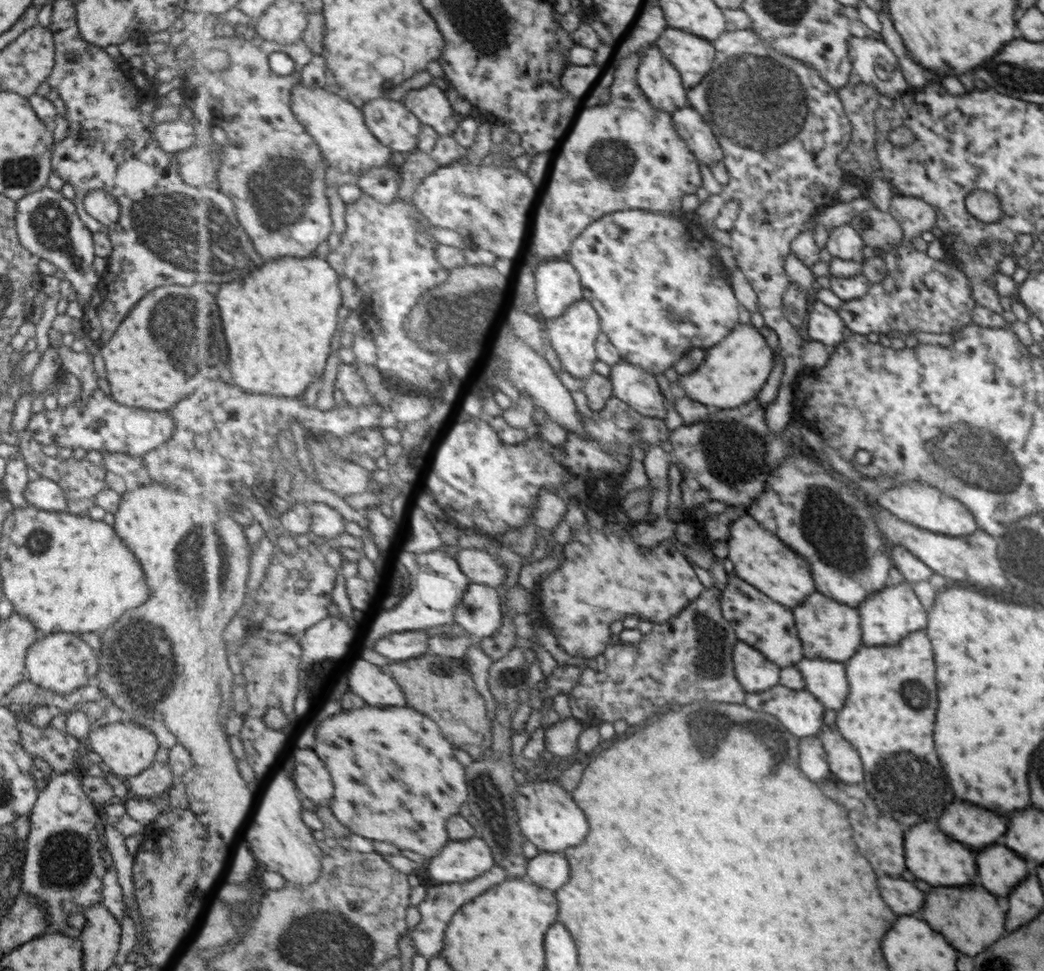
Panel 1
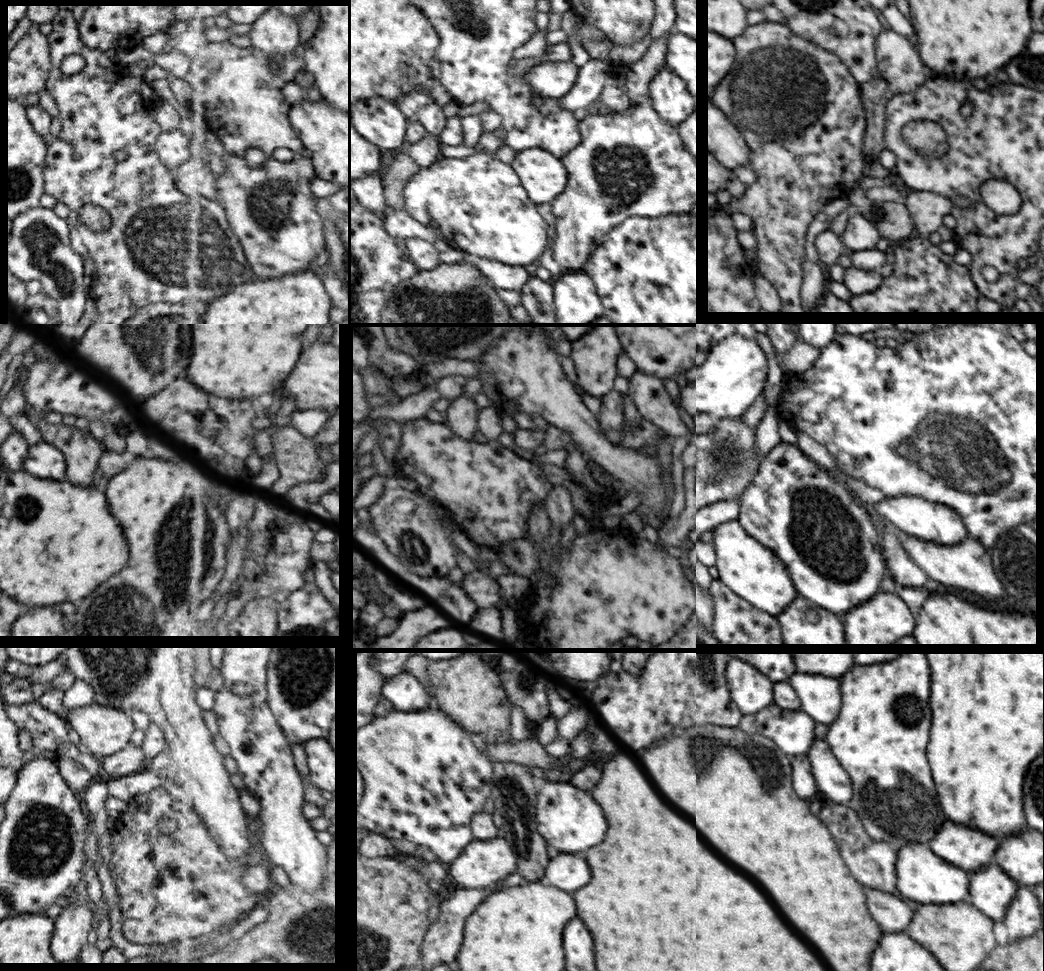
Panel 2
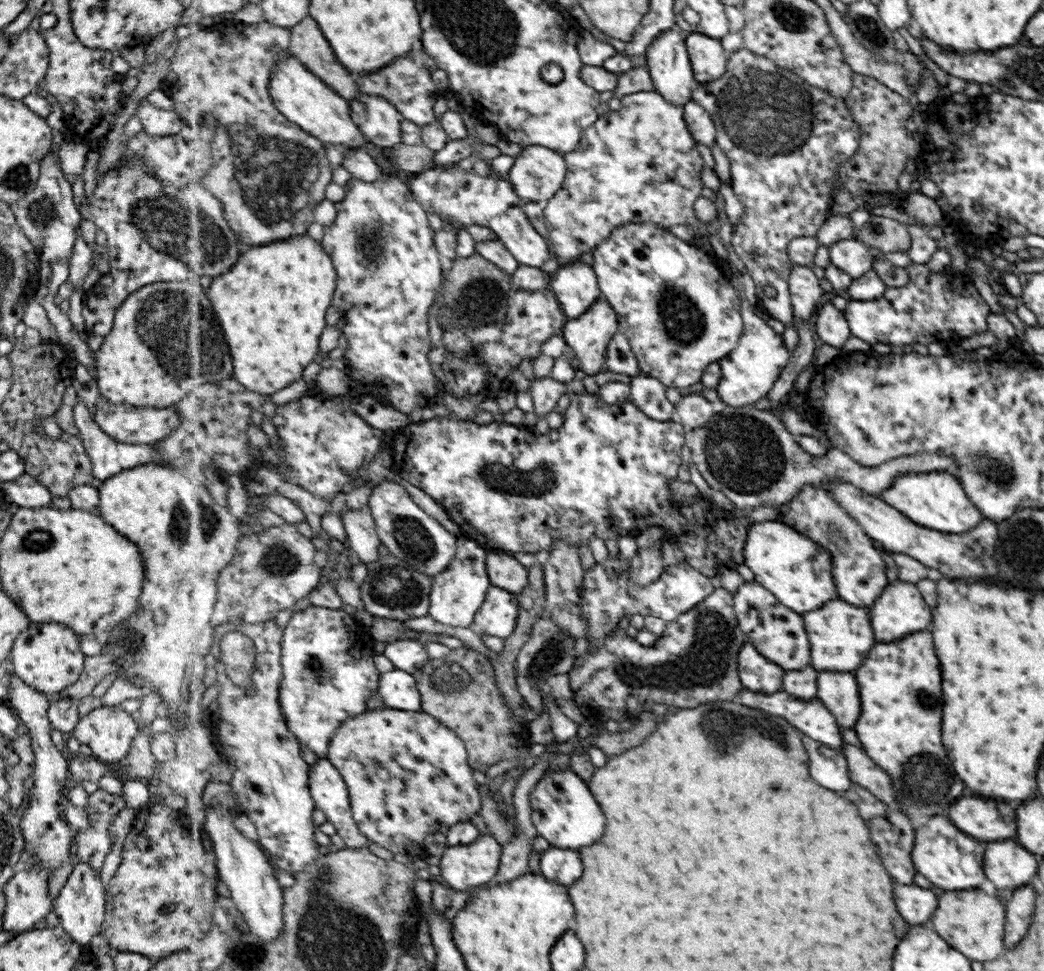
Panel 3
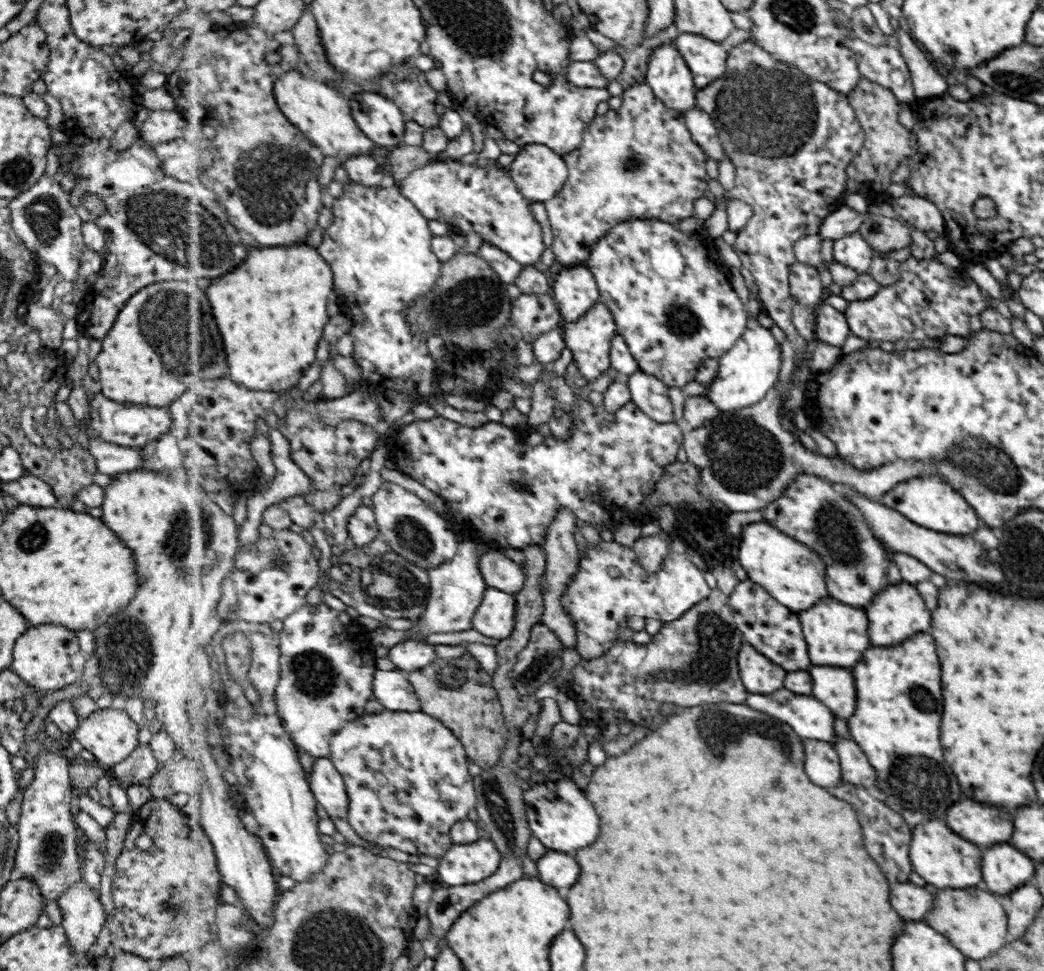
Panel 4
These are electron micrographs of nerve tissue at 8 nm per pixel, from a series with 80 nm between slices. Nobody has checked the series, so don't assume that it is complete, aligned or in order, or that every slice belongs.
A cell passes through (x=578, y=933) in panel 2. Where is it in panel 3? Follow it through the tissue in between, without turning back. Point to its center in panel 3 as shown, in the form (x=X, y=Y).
(x=569, y=961)

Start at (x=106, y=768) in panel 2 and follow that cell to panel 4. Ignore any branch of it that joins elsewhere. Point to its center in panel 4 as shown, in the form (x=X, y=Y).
(x=139, y=765)

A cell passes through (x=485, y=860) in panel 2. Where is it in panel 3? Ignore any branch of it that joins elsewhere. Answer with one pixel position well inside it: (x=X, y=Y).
(x=465, y=867)

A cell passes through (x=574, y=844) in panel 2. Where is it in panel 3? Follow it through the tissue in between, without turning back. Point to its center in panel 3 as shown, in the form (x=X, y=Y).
(x=564, y=810)

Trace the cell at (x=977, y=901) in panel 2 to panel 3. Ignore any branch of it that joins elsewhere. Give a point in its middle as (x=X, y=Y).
(x=1008, y=866)

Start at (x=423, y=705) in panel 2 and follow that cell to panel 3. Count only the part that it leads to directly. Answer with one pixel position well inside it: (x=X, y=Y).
(x=400, y=689)

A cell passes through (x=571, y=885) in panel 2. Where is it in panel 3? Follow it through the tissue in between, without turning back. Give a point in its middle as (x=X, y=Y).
(x=566, y=866)

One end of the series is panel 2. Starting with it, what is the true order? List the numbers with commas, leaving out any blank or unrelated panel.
2, 1, 4, 3

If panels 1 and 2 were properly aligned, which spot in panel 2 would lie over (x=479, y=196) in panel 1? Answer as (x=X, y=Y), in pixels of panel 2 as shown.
(x=463, y=191)

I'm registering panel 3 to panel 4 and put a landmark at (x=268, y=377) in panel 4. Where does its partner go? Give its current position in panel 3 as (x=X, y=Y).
(x=268, y=377)

